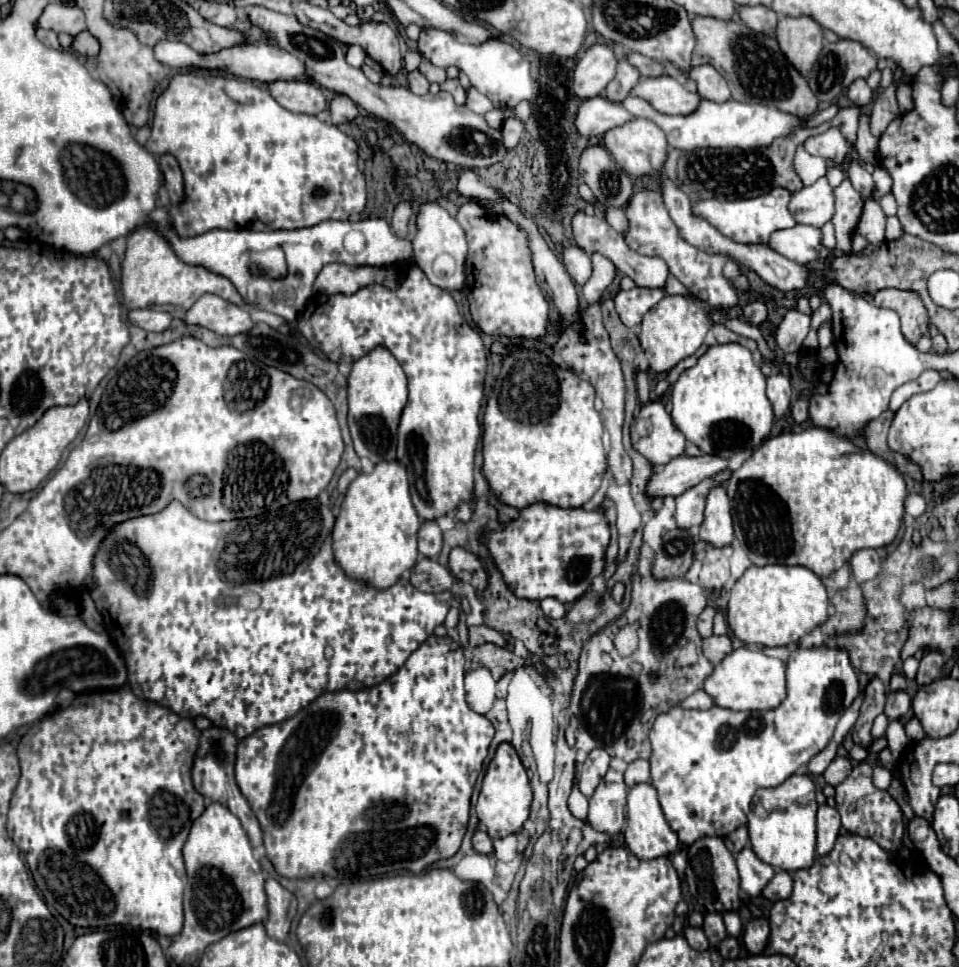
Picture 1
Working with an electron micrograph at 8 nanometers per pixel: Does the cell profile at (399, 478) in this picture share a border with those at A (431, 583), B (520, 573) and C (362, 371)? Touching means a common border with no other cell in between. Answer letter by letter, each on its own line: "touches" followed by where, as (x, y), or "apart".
A: touches (413, 565)
B: apart
C: touches (382, 460)

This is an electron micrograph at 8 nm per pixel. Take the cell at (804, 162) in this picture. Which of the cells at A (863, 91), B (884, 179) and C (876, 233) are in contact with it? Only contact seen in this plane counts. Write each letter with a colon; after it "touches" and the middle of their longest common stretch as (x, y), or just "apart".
A: apart
B: apart
C: apart

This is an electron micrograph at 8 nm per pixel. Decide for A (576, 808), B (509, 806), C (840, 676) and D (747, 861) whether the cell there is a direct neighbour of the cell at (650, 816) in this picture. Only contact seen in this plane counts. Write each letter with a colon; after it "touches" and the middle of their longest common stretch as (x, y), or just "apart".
A: apart
B: apart
C: touches (664, 813)
D: apart

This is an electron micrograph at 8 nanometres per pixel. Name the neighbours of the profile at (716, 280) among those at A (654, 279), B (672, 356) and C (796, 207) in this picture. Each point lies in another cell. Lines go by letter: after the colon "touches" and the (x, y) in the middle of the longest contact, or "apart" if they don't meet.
A: touches (646, 255)
B: touches (700, 300)
C: apart

